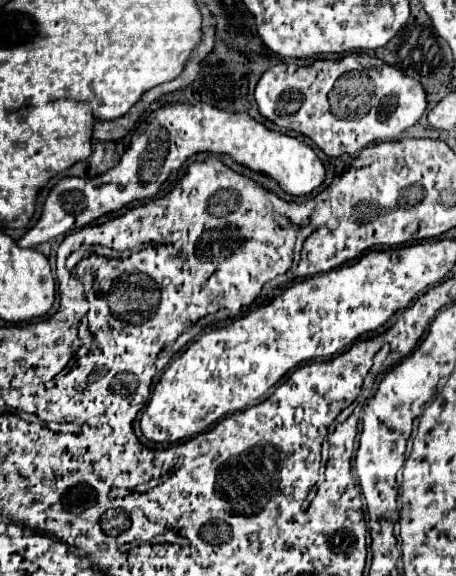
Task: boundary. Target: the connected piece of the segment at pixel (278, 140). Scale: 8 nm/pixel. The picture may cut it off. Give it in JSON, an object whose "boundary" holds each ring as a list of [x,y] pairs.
{"boundary":[[[197,103],[197,105],[167,105],[161,107],[159,111],[155,111],[155,115],[151,115],[143,127],[137,127],[133,137],[131,137],[131,145],[125,151],[125,155],[121,157],[119,165],[115,165],[113,169],[109,169],[107,173],[95,177],[95,179],[77,179],[77,177],[65,177],[61,179],[49,193],[47,201],[45,201],[45,209],[41,219],[37,221],[37,225],[33,229],[29,229],[19,241],[19,247],[37,247],[53,237],[77,231],[81,227],[87,227],[91,223],[95,223],[99,217],[115,213],[123,207],[127,207],[133,201],[143,201],[143,199],[153,199],[163,183],[171,177],[177,175],[179,169],[183,167],[183,163],[195,155],[195,153],[217,153],[217,155],[229,155],[235,163],[245,165],[247,169],[255,171],[255,173],[263,173],[267,177],[271,177],[273,181],[277,181],[277,185],[293,197],[305,197],[309,193],[313,193],[323,181],[325,181],[325,167],[321,163],[321,159],[315,155],[315,151],[311,147],[307,147],[303,141],[295,139],[295,137],[287,137],[283,133],[277,131],[269,131],[267,127],[263,127],[261,123],[257,123],[255,119],[251,119],[247,113],[225,113],[217,107],[211,107],[207,103]]]}

